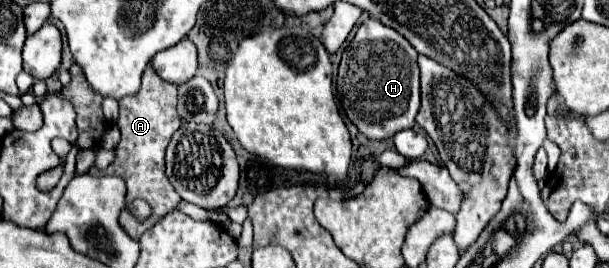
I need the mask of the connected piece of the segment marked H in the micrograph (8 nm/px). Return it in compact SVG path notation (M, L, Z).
M370 17L366 19L346 51L342 53L340 61L340 71L336 77L336 97L348 115L348 119L358 127L360 133L364 133L368 139L388 139L394 137L402 129L414 127L414 119L420 109L420 73L418 73L418 63L416 63L416 49L402 37L398 31L382 25L378 19Z

